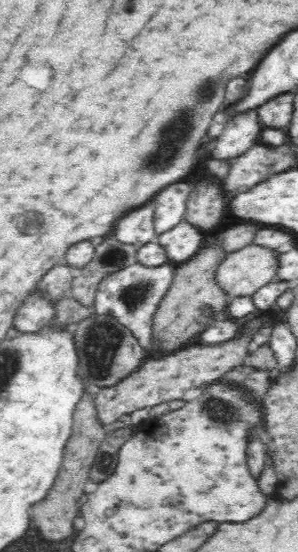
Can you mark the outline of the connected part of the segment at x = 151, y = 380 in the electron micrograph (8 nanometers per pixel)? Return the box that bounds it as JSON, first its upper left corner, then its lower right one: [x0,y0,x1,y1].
[92,314,270,427]

